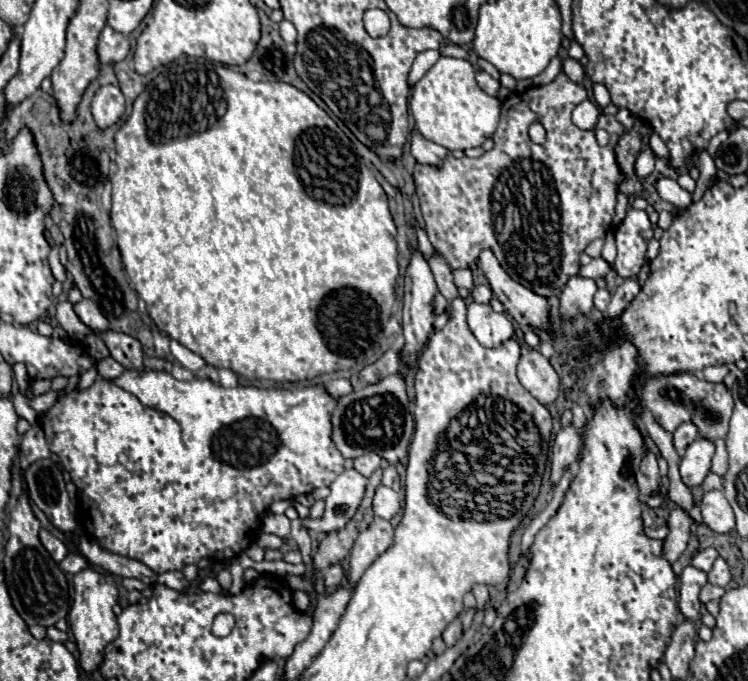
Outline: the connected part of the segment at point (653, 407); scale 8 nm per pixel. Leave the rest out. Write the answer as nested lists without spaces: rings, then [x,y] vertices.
[[[676,374],[676,376],[654,376],[644,382],[640,388],[642,406],[652,412],[656,422],[668,430],[674,432],[682,422],[692,422],[698,428],[698,434],[706,440],[718,440],[726,438],[728,434],[728,422],[732,416],[732,394],[726,388],[724,382],[712,384],[704,378],[698,378],[696,374]]]

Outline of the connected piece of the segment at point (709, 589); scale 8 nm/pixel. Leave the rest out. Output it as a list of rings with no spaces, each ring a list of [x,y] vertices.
[[[706,584],[706,586],[702,588],[702,592],[700,592],[700,602],[706,604],[706,602],[710,602],[710,600],[720,600],[722,594],[724,594],[724,588],[714,586],[714,584]]]

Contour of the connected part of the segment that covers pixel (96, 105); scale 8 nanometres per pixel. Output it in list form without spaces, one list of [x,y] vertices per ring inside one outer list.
[[[102,86],[92,100],[92,114],[98,128],[116,124],[124,114],[124,94],[118,86]]]

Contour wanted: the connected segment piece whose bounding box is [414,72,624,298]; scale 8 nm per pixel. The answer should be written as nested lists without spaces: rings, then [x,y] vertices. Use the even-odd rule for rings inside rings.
[[[560,72],[544,86],[532,86],[504,98],[500,124],[492,136],[494,148],[490,152],[480,158],[454,158],[448,152],[440,166],[414,166],[414,184],[426,232],[432,246],[448,260],[450,268],[474,268],[478,264],[480,250],[490,250],[510,278],[546,298],[558,296],[568,282],[568,276],[578,274],[580,254],[592,240],[604,238],[610,230],[618,186],[624,182],[624,174],[620,172],[614,154],[614,146],[624,132],[624,126],[616,120],[616,116],[600,114],[596,124],[610,132],[610,144],[604,148],[598,146],[594,130],[580,130],[572,122],[572,110],[586,98],[586,88]],[[532,122],[540,122],[546,128],[544,144],[534,144],[530,140],[528,126]]]

